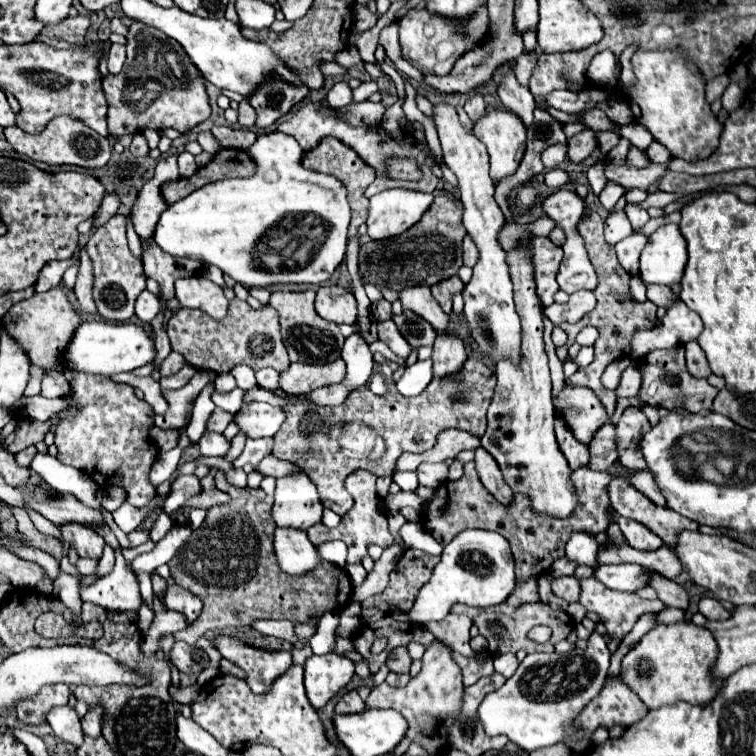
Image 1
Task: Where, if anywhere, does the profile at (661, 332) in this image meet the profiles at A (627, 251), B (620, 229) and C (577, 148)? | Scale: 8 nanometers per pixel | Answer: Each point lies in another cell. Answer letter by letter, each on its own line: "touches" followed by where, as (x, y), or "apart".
A: apart
B: apart
C: apart

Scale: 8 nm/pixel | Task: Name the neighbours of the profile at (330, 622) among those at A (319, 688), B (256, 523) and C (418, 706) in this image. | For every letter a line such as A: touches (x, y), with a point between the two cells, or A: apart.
A: touches (323, 653)
B: touches (325, 614)
C: apart

